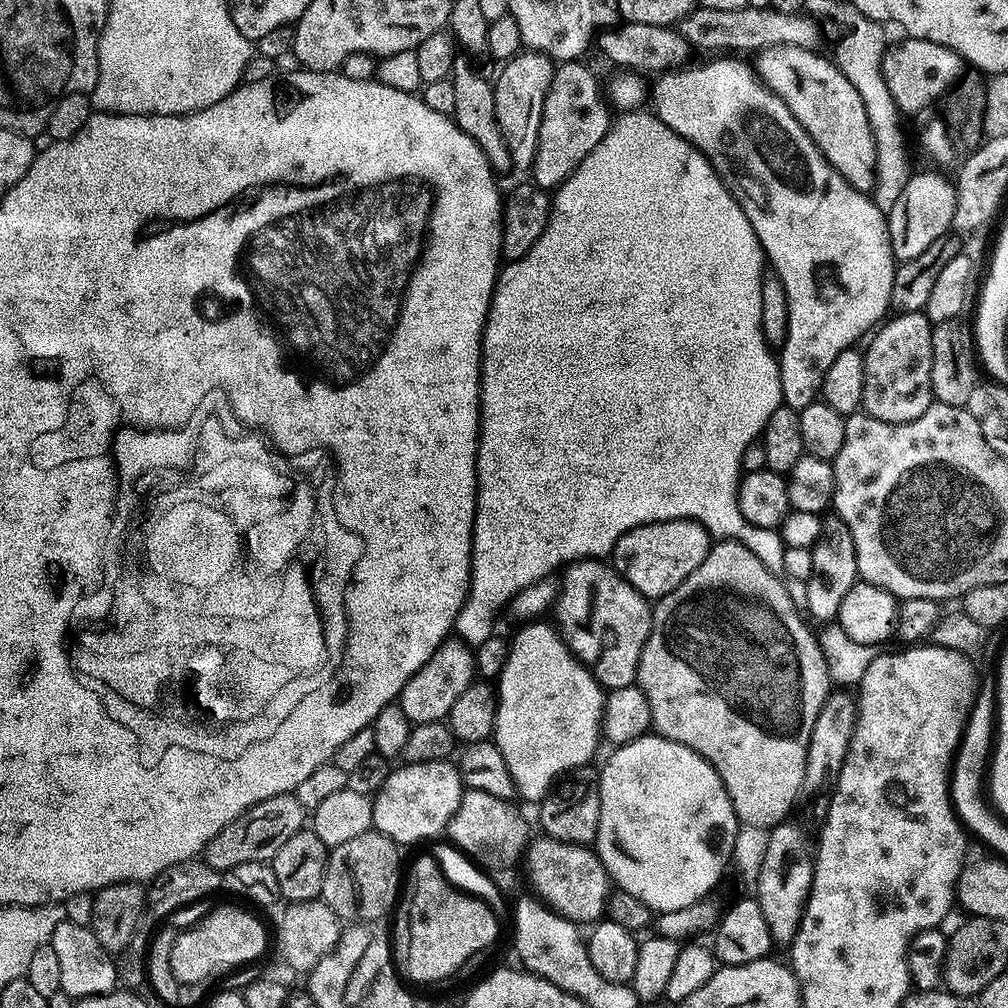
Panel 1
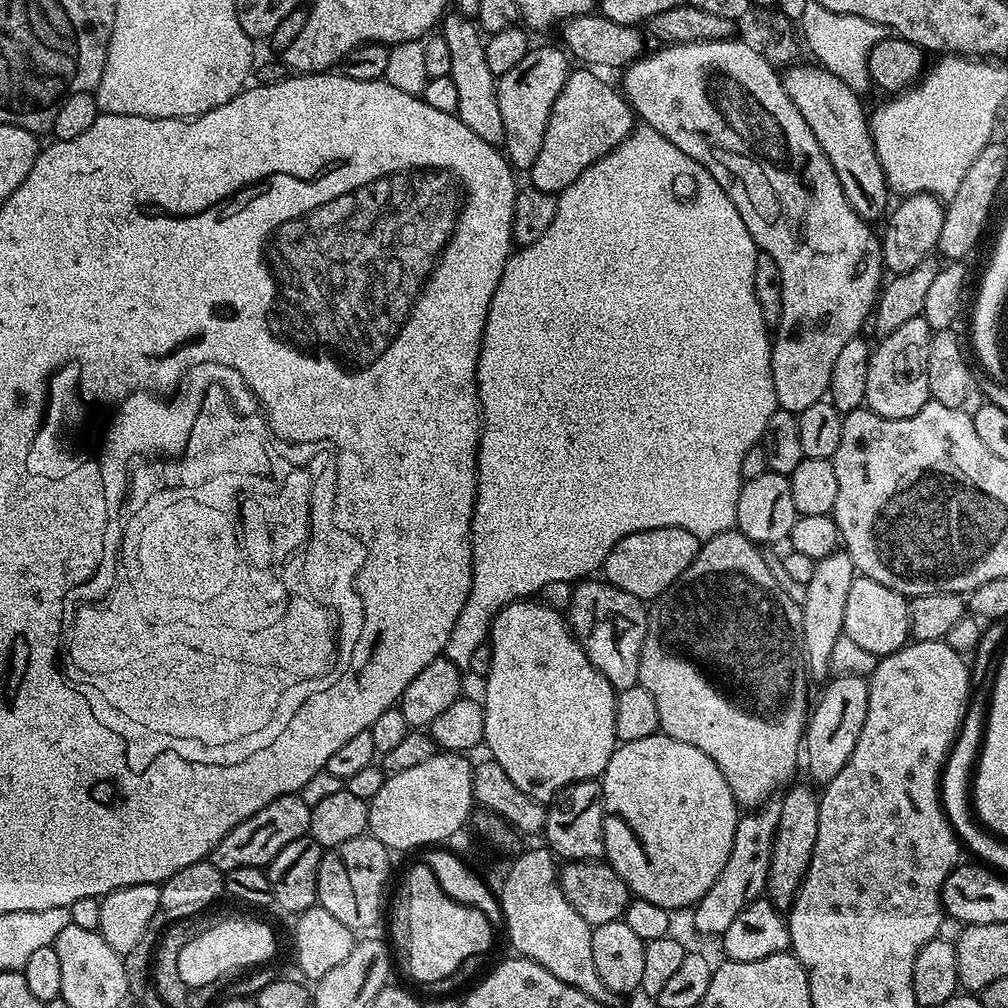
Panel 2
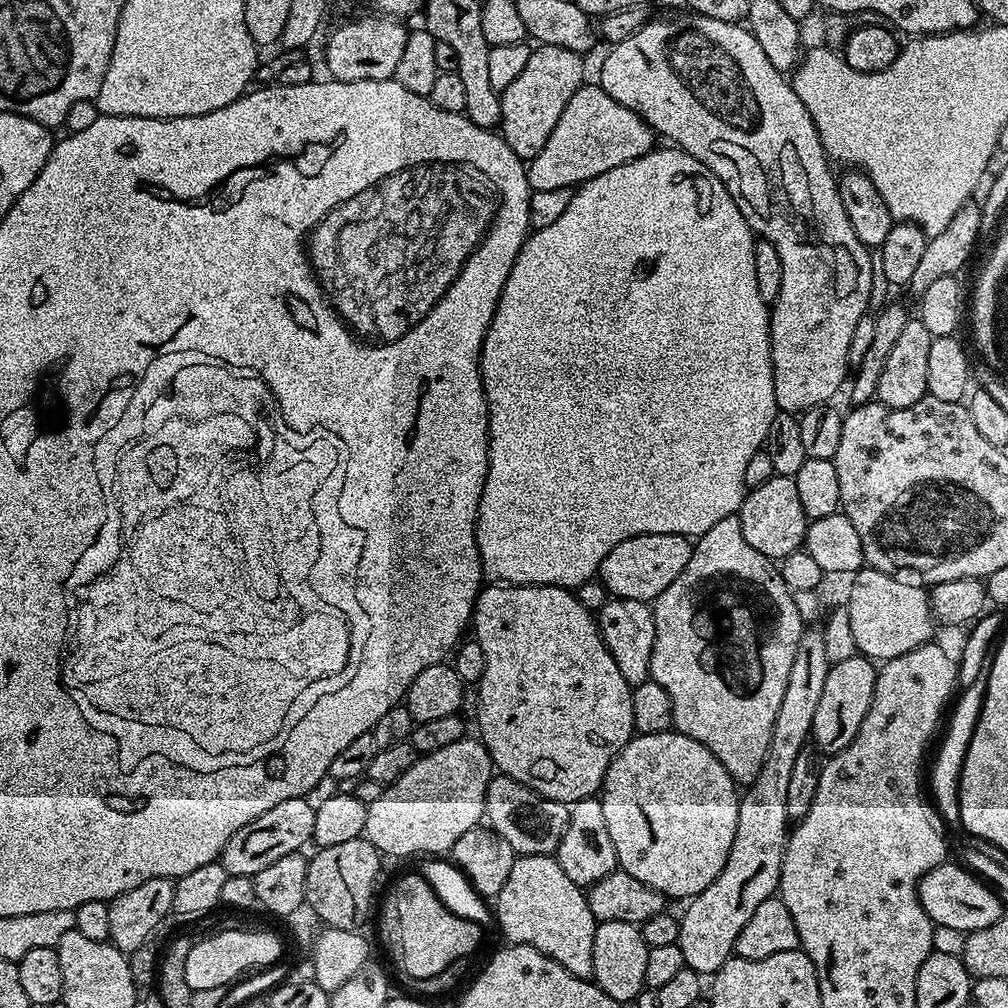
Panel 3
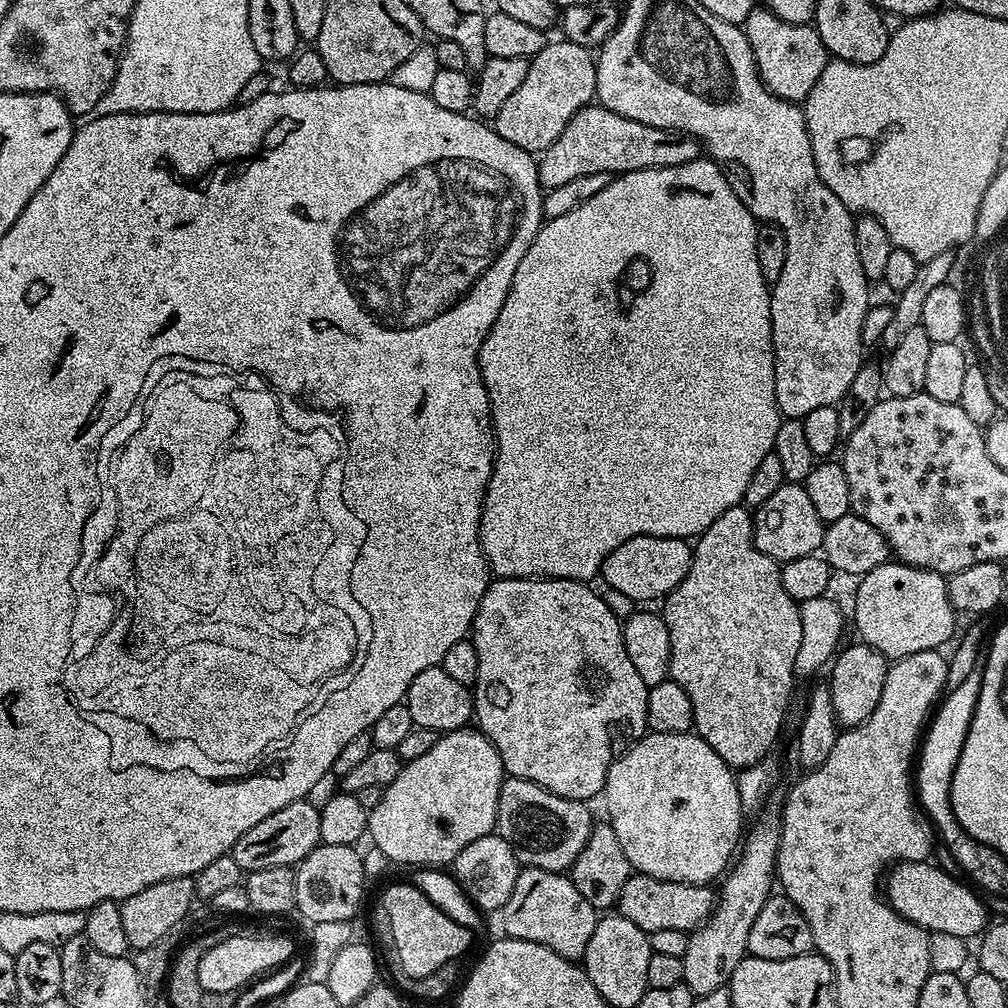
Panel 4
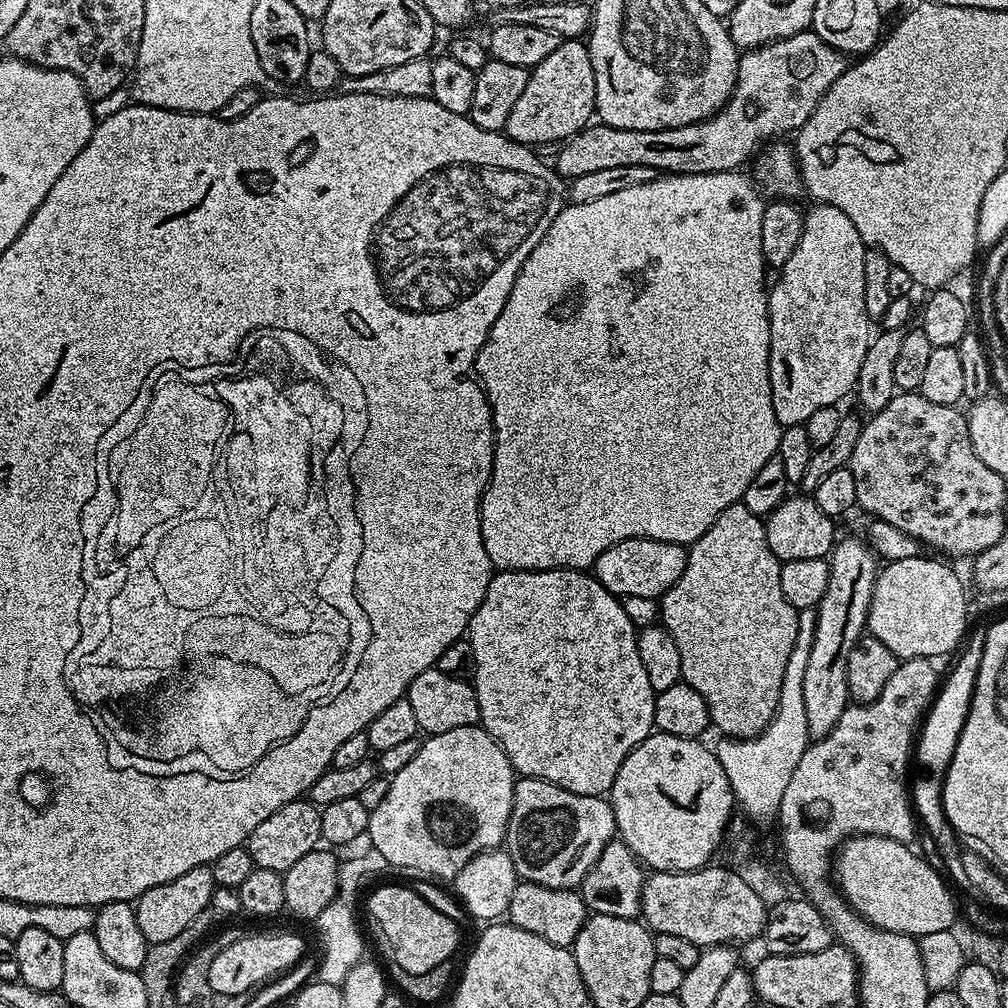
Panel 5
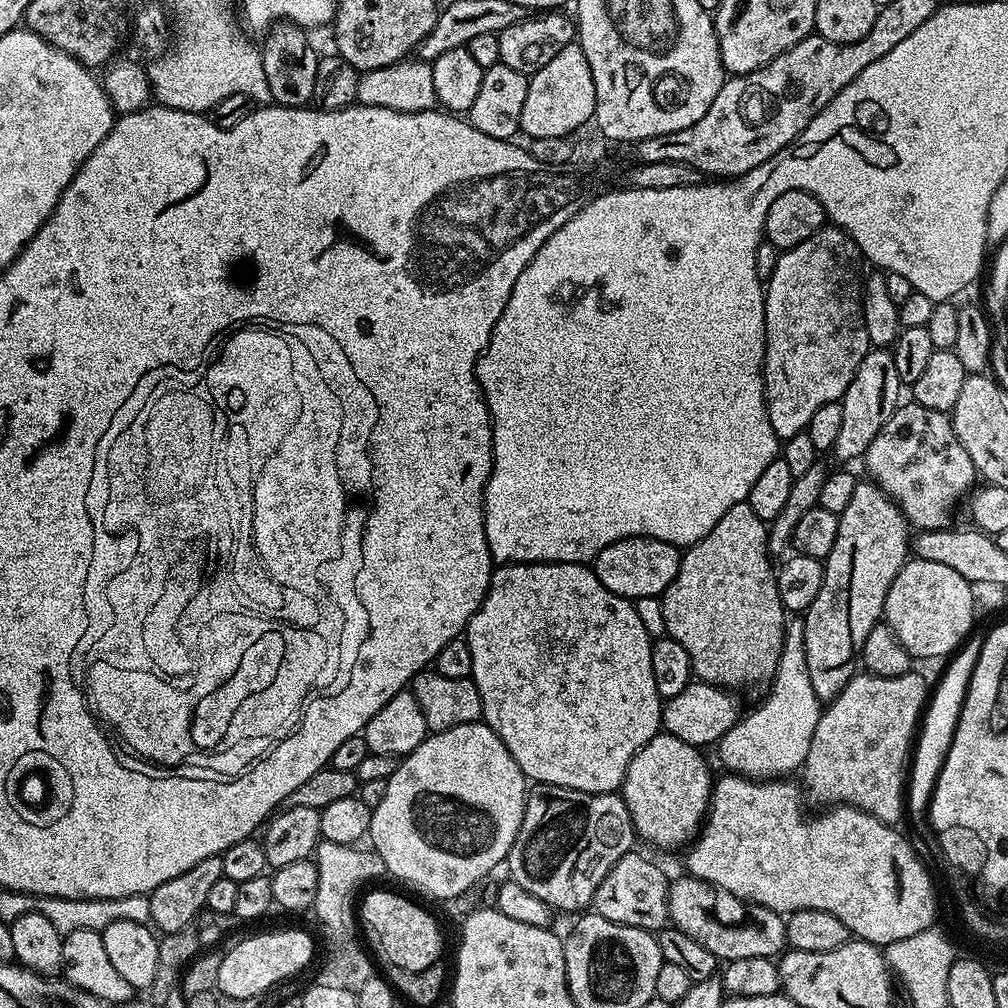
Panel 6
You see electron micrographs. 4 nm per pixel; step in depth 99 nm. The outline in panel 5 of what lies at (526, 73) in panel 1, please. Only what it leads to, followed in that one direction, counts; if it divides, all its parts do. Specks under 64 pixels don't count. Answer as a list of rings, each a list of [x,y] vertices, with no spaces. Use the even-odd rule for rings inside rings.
[[[583,39],[566,40],[558,46],[558,50],[554,50],[554,54],[529,71],[526,90],[522,90],[514,110],[510,110],[504,132],[519,144],[559,145],[589,127],[595,110],[594,66],[590,62],[588,45]]]

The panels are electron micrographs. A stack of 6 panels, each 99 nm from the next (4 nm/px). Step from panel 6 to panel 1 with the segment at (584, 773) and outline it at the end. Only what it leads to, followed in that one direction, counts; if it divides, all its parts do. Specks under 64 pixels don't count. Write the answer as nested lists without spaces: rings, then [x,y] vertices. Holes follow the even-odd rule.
[[[543,622],[525,623],[520,633],[516,637],[511,637],[510,647],[508,650],[508,658],[504,668],[501,670],[498,683],[498,703],[496,705],[496,727],[494,729],[494,743],[498,746],[498,750],[502,754],[502,758],[506,758],[506,770],[510,770],[510,778],[516,787],[516,796],[519,799],[533,800],[539,802],[543,800],[544,795],[552,788],[553,784],[564,775],[565,772],[571,772],[573,768],[583,768],[589,763],[588,760],[596,752],[596,743],[601,743],[602,729],[599,720],[604,712],[605,689],[601,688],[600,683],[594,679],[591,672],[573,656],[572,652],[565,647],[559,638],[559,633],[549,624]]]

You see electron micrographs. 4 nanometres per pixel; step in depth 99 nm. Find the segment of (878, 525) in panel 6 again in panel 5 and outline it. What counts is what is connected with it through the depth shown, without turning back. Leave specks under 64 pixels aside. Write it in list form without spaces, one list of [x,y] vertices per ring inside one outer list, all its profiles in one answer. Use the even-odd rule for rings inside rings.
[[[852,536],[849,540],[841,539],[832,549],[830,563],[830,582],[826,582],[826,594],[822,594],[820,603],[816,605],[816,629],[814,642],[810,651],[810,662],[807,663],[803,677],[803,702],[806,705],[807,729],[812,742],[826,738],[834,726],[838,726],[838,718],[850,706],[848,683],[846,682],[846,662],[850,658],[850,650],[865,635],[868,626],[868,611],[874,594],[874,582],[878,571],[878,557],[867,543]]]

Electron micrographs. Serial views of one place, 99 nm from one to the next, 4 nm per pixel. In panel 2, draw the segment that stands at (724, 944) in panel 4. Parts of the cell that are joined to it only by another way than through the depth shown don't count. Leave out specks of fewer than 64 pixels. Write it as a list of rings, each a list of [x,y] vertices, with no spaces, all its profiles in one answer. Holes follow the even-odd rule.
[[[843,550],[831,552],[816,561],[814,574],[810,582],[805,584],[806,600],[800,606],[802,614],[802,638],[804,649],[804,671],[809,681],[824,682],[829,679],[831,655],[835,642],[844,635],[844,619],[846,618],[846,597],[850,595],[850,586],[858,573],[852,559]],[[773,798],[765,800],[759,808],[745,811],[737,819],[734,846],[730,850],[726,866],[722,866],[722,874],[718,874],[714,886],[710,886],[710,890],[706,890],[704,897],[691,909],[692,924],[702,935],[713,938],[723,936],[726,926],[730,926],[730,922],[738,918],[738,914],[747,904],[765,895],[779,813],[780,801]]]

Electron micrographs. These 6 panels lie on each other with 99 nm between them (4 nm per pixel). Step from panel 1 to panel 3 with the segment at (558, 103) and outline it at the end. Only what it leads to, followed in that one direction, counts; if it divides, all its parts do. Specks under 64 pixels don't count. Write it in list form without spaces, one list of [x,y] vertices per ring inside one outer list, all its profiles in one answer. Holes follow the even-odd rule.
[[[585,82],[566,102],[566,110],[558,117],[546,146],[538,150],[533,160],[527,161],[528,186],[533,192],[538,190],[575,189],[614,166],[634,162],[634,158],[645,156],[654,147],[652,127],[641,116],[634,114],[622,102],[610,98],[606,90],[596,82]]]

